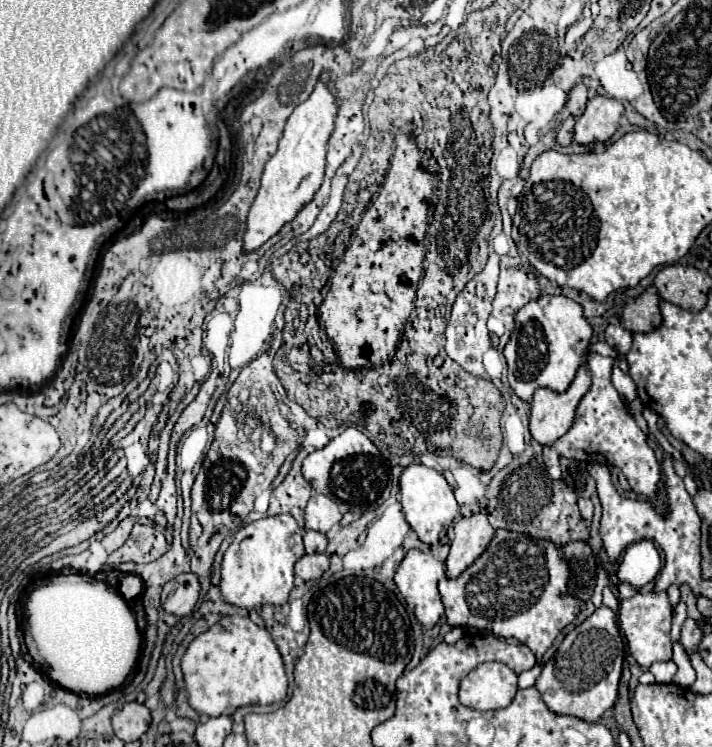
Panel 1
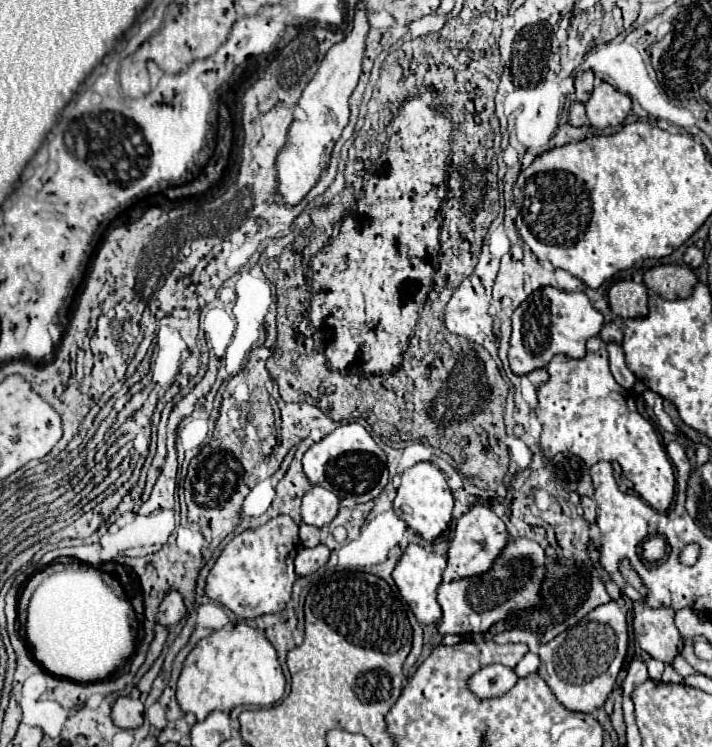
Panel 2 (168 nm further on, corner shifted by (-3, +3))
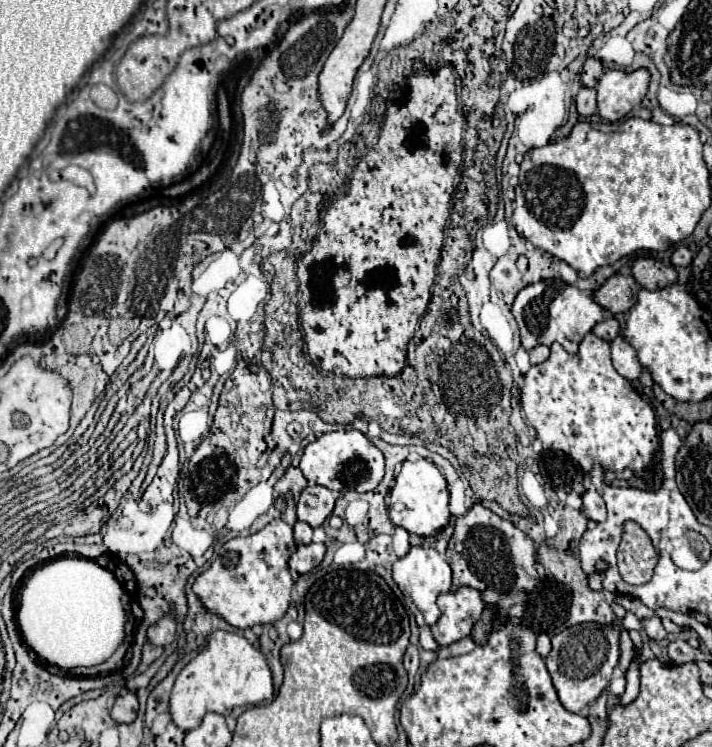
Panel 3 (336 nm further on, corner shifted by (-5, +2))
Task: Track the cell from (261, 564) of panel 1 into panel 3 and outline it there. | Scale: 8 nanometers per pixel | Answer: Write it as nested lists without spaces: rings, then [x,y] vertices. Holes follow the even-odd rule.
[[[275,519],[253,535],[227,541],[211,567],[197,577],[193,591],[209,611],[237,629],[247,629],[257,623],[275,623],[285,615],[291,601],[293,579],[287,561],[295,551],[293,527],[283,519]]]

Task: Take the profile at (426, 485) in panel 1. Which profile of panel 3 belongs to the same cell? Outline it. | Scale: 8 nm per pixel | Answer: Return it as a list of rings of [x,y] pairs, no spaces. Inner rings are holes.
[[[417,459],[403,463],[401,473],[395,477],[395,485],[391,489],[389,517],[395,525],[405,527],[409,533],[415,533],[419,537],[431,537],[449,525],[449,489],[445,477],[433,461]]]

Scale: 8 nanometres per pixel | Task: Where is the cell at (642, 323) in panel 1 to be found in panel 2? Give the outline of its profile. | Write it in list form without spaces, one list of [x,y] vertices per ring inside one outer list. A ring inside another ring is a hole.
[[[619,280],[609,288],[609,308],[613,314],[625,318],[647,316],[647,288],[633,280]]]

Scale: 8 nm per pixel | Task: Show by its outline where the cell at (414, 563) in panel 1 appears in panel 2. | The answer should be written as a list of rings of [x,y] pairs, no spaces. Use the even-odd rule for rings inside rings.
[[[409,544],[393,570],[393,580],[395,580],[401,596],[411,606],[415,618],[421,624],[435,624],[441,620],[441,606],[437,604],[437,588],[441,584],[441,574],[445,570],[445,564],[447,564],[445,556],[439,556],[435,552],[427,552],[419,544]]]

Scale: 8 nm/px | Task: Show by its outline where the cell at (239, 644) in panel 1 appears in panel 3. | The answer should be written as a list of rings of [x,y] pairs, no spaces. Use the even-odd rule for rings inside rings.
[[[217,629],[209,635],[207,647],[179,673],[171,693],[169,713],[179,729],[191,731],[201,725],[209,711],[225,713],[239,705],[259,705],[271,701],[273,695],[273,675],[261,649],[251,645],[241,633]]]

